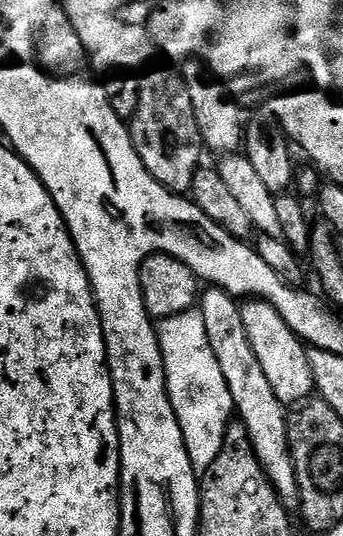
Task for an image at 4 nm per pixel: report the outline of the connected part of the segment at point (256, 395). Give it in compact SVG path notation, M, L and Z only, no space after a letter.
M220 286L205 287L198 301L202 322L206 322L206 338L210 342L210 350L214 350L214 358L218 358L218 366L222 366L222 378L226 378L226 386L232 395L235 415L239 423L246 426L252 449L260 459L265 474L272 479L276 491L284 498L295 497L298 489L292 447L288 441L289 413L278 394L274 394L274 386L270 386L266 373L262 371L258 354L254 354L254 346L250 346L246 325L242 322L241 307L241 301Z

